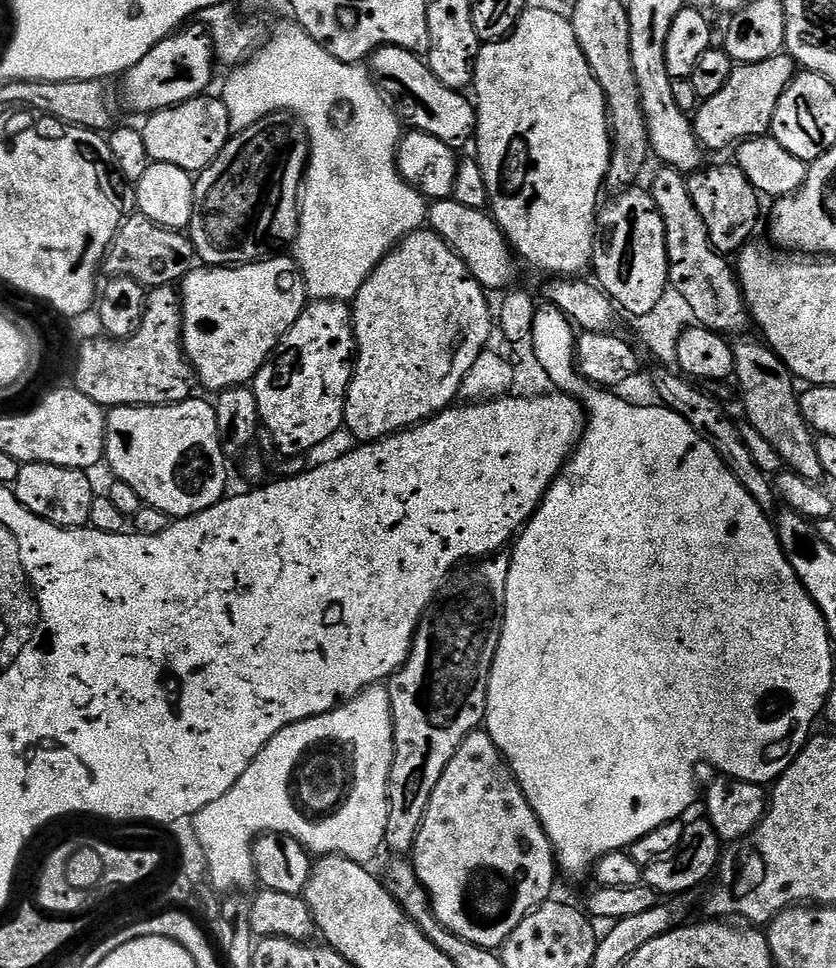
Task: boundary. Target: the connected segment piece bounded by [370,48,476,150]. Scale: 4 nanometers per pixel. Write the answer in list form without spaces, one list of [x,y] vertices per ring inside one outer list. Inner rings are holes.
[[[379,48],[370,57],[370,75],[377,88],[390,101],[392,109],[409,129],[425,132],[450,147],[460,150],[464,143],[471,141],[476,134],[476,105],[471,99],[464,97],[463,91],[438,82],[435,74],[428,69],[427,63],[417,53],[405,48]]]

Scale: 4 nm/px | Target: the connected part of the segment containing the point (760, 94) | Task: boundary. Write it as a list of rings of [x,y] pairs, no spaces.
[[[787,54],[766,58],[766,62],[735,65],[730,74],[730,82],[726,82],[726,86],[722,86],[718,94],[697,107],[694,113],[697,140],[705,149],[724,148],[727,144],[735,145],[739,141],[750,140],[753,136],[769,135],[778,98],[782,98],[797,75],[798,65]]]

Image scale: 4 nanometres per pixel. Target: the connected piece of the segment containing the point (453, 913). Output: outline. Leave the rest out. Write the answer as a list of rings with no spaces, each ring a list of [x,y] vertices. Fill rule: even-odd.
[[[486,730],[471,732],[458,746],[454,758],[450,758],[446,770],[442,770],[442,778],[438,778],[434,794],[430,794],[430,806],[426,806],[426,818],[418,830],[414,863],[438,922],[458,938],[474,942],[474,946],[499,949],[514,934],[518,922],[553,895],[552,883],[558,877],[558,865],[552,843]]]

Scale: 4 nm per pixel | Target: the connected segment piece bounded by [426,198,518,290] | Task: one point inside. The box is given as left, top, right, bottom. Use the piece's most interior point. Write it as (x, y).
(473, 234)

